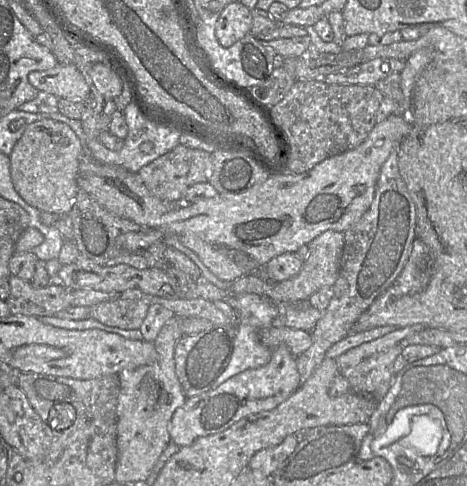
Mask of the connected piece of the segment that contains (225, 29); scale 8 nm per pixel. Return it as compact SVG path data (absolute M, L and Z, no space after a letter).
M236 1L226 5L220 13L215 36L222 47L229 48L250 33L251 27L251 10L240 1Z

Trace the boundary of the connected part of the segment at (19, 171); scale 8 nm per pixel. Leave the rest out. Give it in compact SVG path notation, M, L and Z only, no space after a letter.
M52 119L30 123L10 154L14 188L32 207L67 216L78 194L77 175L81 156L81 142L68 125Z

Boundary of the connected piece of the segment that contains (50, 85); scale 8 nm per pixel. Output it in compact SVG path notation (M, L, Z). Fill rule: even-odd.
M57 64L45 71L32 71L28 82L39 91L47 92L71 102L82 102L90 89L79 70L72 64Z

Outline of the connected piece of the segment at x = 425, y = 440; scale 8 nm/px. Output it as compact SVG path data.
M429 415L414 416L411 420L411 431L405 437L398 440L398 443L404 447L412 446L415 450L424 456L434 455L440 445L443 436L443 429L440 422Z

